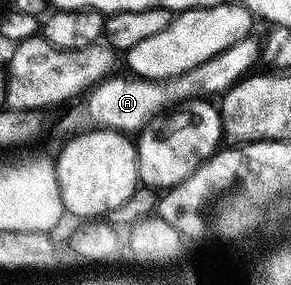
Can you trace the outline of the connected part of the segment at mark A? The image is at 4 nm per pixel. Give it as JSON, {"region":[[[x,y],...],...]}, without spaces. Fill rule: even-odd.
{"region":[[[248,37],[237,41],[237,45],[229,45],[229,49],[217,53],[217,57],[197,65],[197,69],[189,69],[183,75],[178,75],[176,79],[152,81],[138,77],[126,77],[127,79],[108,77],[86,96],[86,99],[88,98],[87,109],[91,113],[92,121],[95,122],[92,124],[109,131],[138,133],[152,119],[188,101],[215,97],[227,91],[254,68],[251,66],[258,59],[259,43],[255,37]]]}

